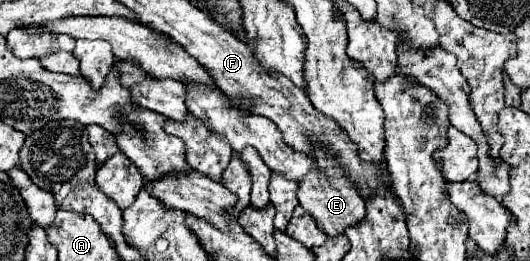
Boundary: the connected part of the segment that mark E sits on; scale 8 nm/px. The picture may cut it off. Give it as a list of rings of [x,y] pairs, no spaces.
[[[315,142],[313,152],[315,152],[313,158],[317,160],[317,170],[309,172],[307,176],[303,176],[303,182],[299,182],[299,192],[297,192],[299,202],[315,218],[315,222],[327,236],[343,234],[347,226],[353,226],[355,222],[363,220],[365,202],[355,190],[355,186],[349,182],[349,178],[343,174],[341,166],[321,150],[319,142]]]

